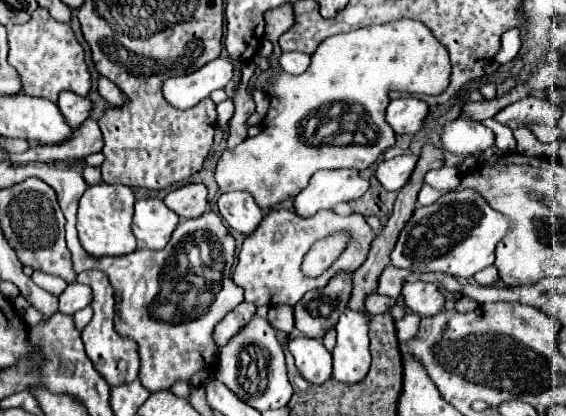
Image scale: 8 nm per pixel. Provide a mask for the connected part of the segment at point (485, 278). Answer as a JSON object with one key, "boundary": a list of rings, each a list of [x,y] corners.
{"boundary":[[[490,265],[490,267],[482,269],[482,271],[478,271],[478,273],[474,275],[474,279],[476,279],[476,283],[480,283],[480,285],[494,285],[494,283],[498,283],[498,271]]]}

